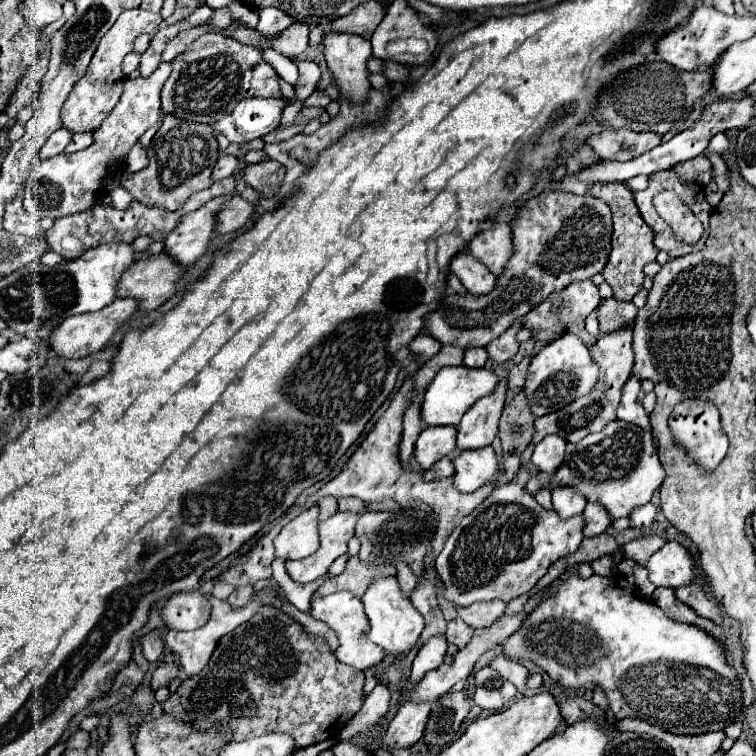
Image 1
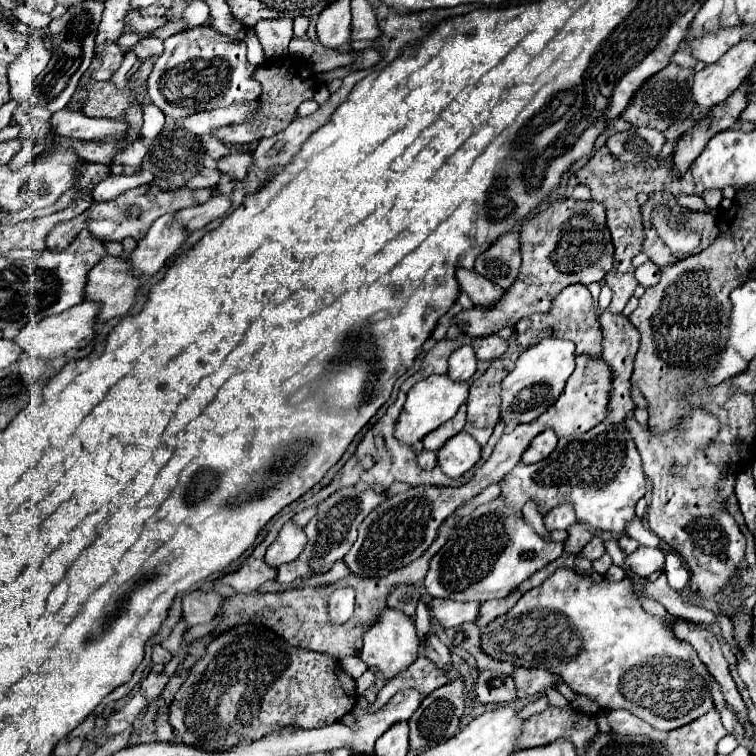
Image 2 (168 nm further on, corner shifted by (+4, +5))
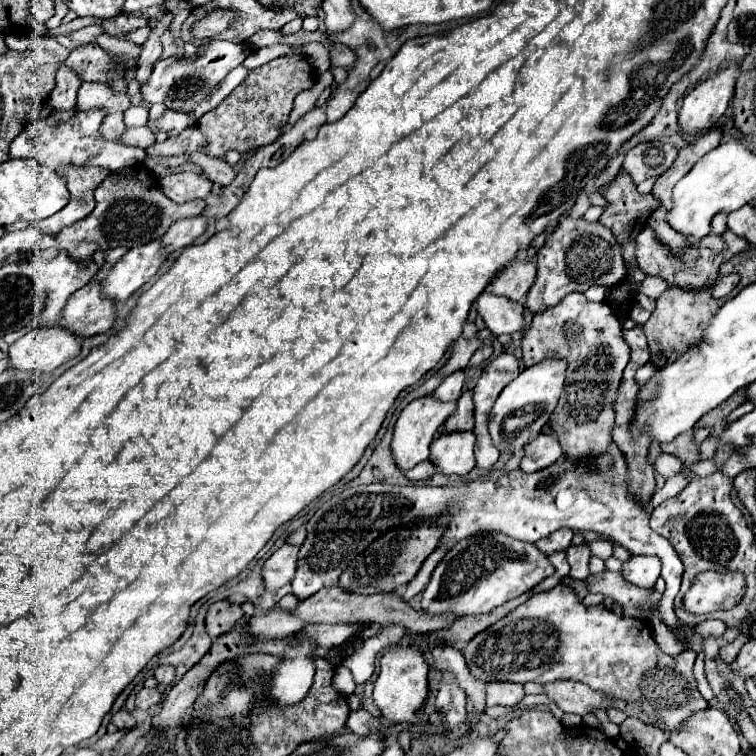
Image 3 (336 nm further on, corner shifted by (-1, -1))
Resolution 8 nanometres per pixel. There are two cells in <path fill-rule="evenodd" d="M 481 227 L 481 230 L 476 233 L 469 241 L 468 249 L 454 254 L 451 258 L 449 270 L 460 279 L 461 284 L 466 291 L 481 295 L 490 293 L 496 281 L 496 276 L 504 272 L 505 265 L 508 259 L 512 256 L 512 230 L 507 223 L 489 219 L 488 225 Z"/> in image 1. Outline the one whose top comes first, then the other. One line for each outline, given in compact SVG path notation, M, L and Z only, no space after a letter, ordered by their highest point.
M489 219L488 225L481 227L469 241L468 250L473 258L482 262L493 276L504 272L508 259L512 256L512 230L507 223Z
M468 249L454 254L449 270L460 279L466 291L474 295L490 293L495 286L496 276L481 261L473 258Z

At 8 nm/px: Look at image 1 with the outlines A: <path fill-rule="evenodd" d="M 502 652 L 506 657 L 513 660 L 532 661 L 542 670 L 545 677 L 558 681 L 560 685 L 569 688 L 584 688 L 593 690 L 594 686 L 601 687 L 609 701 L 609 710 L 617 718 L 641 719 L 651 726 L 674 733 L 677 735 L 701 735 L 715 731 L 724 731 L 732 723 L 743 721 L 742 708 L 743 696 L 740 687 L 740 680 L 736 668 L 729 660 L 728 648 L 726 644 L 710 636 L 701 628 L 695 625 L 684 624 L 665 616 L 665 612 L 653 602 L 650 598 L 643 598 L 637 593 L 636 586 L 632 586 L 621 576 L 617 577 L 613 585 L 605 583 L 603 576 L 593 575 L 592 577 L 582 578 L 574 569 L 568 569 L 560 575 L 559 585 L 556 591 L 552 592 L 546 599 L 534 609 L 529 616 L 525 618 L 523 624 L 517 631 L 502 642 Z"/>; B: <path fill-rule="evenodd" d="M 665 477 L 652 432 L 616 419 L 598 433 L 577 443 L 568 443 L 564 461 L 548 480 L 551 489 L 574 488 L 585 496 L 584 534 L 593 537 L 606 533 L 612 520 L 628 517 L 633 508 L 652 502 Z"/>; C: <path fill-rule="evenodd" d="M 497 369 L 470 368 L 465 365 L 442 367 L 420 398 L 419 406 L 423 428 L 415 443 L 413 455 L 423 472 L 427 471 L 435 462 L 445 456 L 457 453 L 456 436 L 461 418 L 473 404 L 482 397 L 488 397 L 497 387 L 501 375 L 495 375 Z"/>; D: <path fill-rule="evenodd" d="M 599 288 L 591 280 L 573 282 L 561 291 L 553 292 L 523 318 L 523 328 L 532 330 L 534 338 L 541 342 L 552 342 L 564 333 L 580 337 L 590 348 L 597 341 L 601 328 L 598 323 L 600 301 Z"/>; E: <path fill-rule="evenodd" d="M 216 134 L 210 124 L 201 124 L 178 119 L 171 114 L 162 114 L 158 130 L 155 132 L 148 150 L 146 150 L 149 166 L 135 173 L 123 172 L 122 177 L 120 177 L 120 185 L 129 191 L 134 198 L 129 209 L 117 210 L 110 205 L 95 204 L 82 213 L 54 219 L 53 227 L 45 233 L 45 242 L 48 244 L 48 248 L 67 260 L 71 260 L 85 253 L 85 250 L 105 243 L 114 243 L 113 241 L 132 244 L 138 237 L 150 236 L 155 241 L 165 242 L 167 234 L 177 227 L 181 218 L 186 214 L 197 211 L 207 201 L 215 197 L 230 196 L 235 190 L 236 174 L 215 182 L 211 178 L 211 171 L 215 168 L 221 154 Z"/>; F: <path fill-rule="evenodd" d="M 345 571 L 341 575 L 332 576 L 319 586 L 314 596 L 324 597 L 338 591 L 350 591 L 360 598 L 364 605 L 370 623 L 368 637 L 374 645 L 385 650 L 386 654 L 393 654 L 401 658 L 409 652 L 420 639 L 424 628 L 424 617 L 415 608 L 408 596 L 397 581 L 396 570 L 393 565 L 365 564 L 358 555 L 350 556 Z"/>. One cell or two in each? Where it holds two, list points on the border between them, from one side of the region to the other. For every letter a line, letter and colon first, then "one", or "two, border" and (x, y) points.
A: one
B: two, border (587, 500), (596, 500), (608, 513), (611, 520)
C: two, border (424, 426), (439, 426), (454, 426)
D: two, border (597, 305), (584, 319), (584, 328), (596, 335)
E: two, border (214, 182), (206, 188), (195, 192), (174, 210), (147, 206), (134, 200)
F: two, border (395, 576), (378, 577), (364, 590), (361, 598)

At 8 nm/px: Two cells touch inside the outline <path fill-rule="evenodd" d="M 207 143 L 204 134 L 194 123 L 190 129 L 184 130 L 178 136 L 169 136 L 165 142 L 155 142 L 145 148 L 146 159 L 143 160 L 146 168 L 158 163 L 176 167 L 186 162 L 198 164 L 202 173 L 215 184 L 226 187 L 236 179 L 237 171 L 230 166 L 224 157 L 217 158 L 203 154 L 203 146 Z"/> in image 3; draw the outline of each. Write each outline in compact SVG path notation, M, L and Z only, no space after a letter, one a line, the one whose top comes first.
M194 123L190 129L184 130L178 136L169 136L165 142L155 142L145 148L145 151L150 157L195 154L195 152L203 152L205 143L207 143L207 139Z
M195 152L195 154L180 154L179 156L146 156L143 160L146 168L152 169L152 167L158 163L176 167L186 162L198 164L198 167L202 169L202 173L208 177L208 179L215 184L226 187L232 184L232 181L236 179L237 171L235 167L230 166L224 157L217 158L203 154L203 152Z

